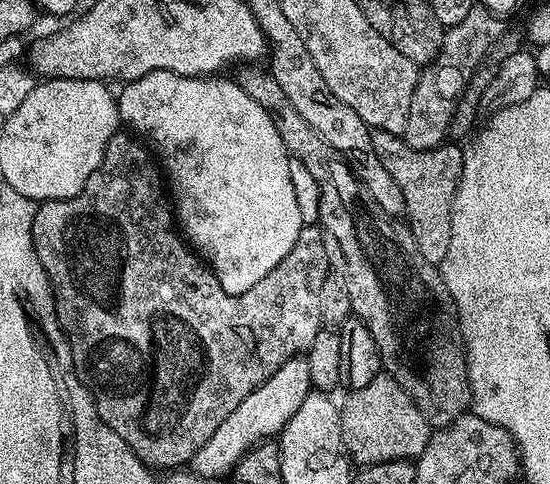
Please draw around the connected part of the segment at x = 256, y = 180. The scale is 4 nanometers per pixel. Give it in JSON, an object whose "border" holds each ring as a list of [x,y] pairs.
{"border":[[[161,70],[160,72],[152,72],[135,82],[125,83],[121,87],[122,95],[119,93],[116,101],[119,119],[125,125],[127,122],[131,126],[131,128],[129,127],[131,131],[139,130],[139,132],[134,132],[139,135],[146,134],[145,141],[155,151],[158,149],[162,153],[163,163],[161,162],[161,165],[164,167],[164,174],[168,179],[168,190],[172,195],[176,222],[185,241],[193,247],[198,257],[210,267],[210,271],[216,276],[216,280],[220,284],[220,288],[224,288],[224,292],[243,294],[256,288],[256,284],[260,284],[260,280],[264,280],[264,276],[268,276],[268,272],[272,272],[272,268],[276,268],[276,264],[280,264],[280,260],[284,260],[284,256],[288,256],[288,252],[292,252],[303,225],[300,220],[300,207],[296,205],[296,192],[292,189],[292,176],[288,172],[290,153],[284,148],[284,140],[280,140],[280,132],[276,132],[274,118],[264,108],[260,108],[260,104],[256,104],[256,100],[252,100],[252,96],[248,96],[248,92],[244,92],[242,85],[237,81],[228,82],[225,78],[224,76],[189,78]]]}

